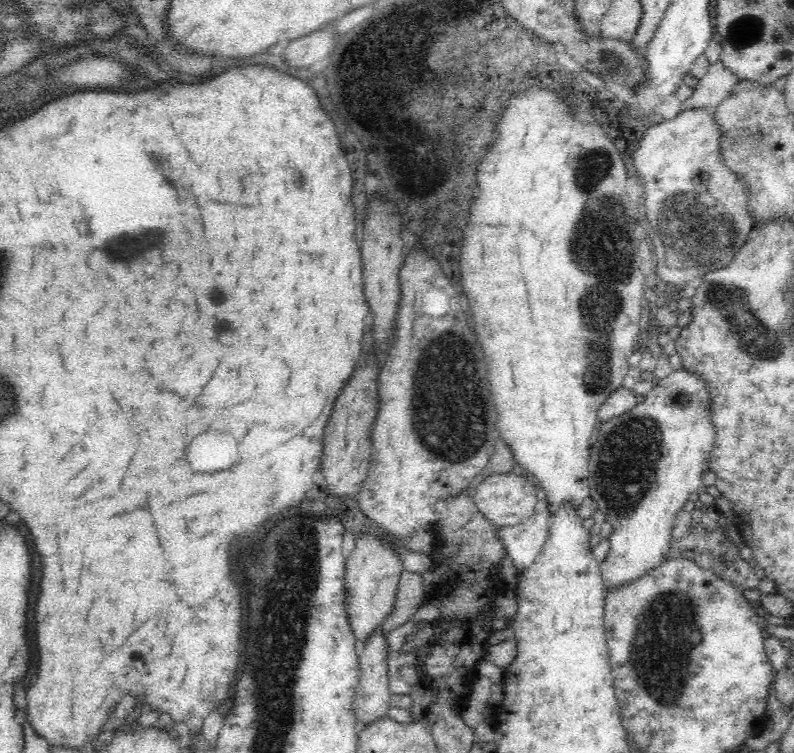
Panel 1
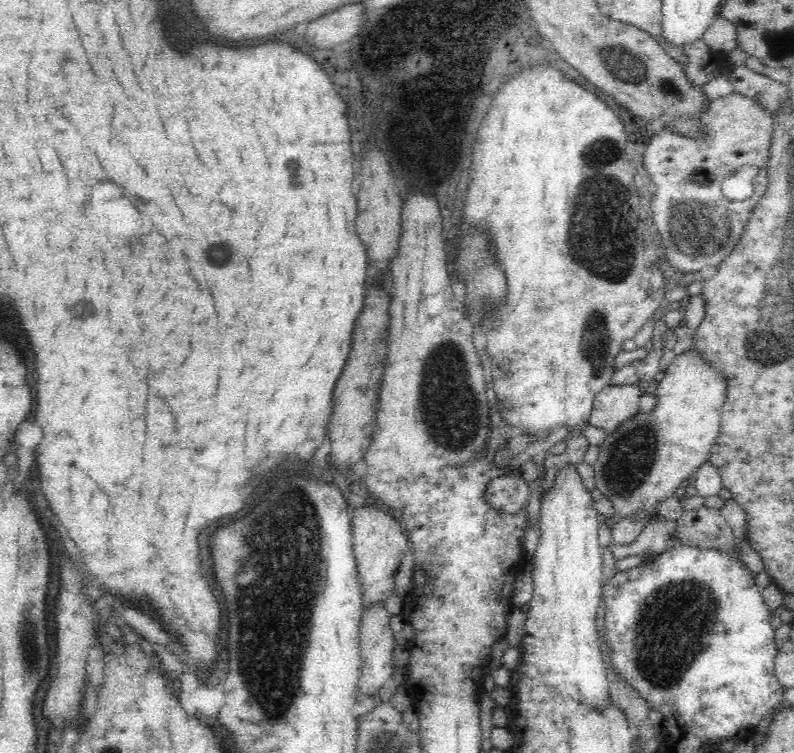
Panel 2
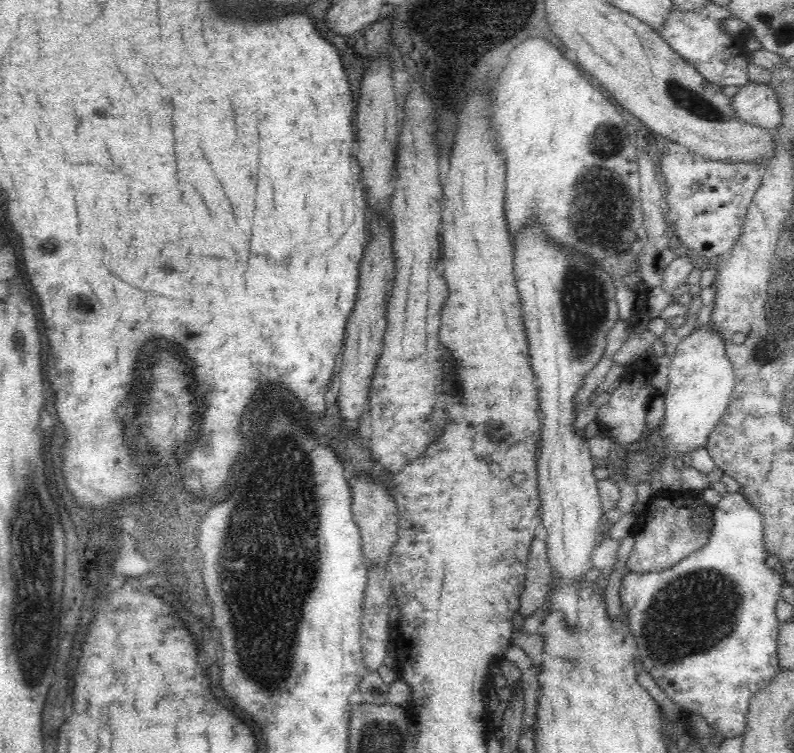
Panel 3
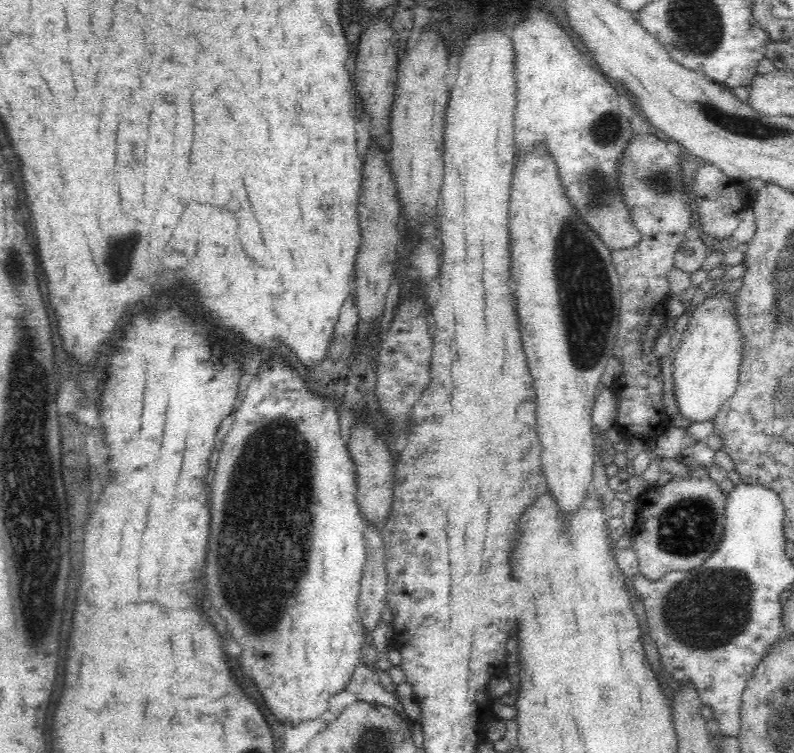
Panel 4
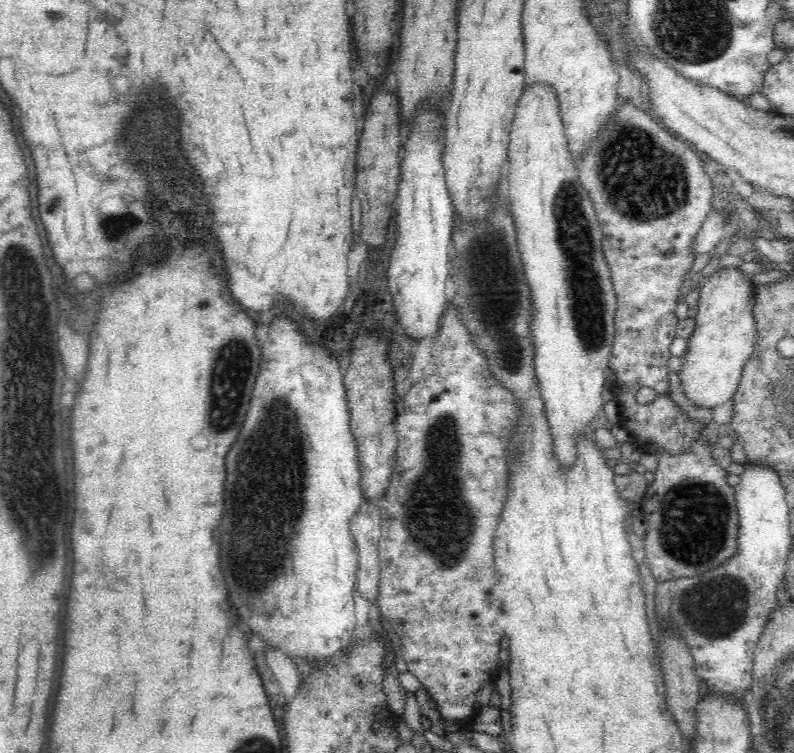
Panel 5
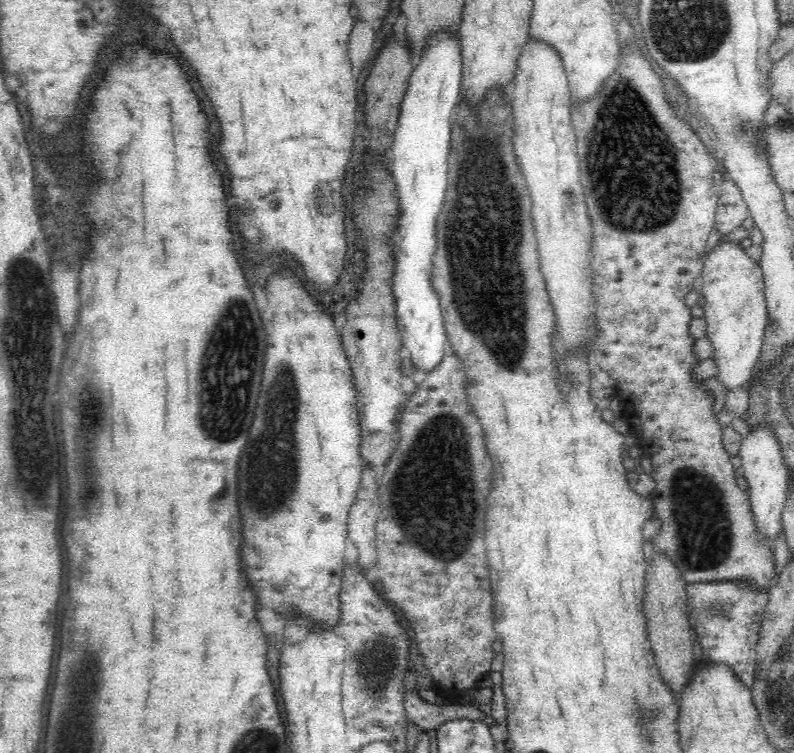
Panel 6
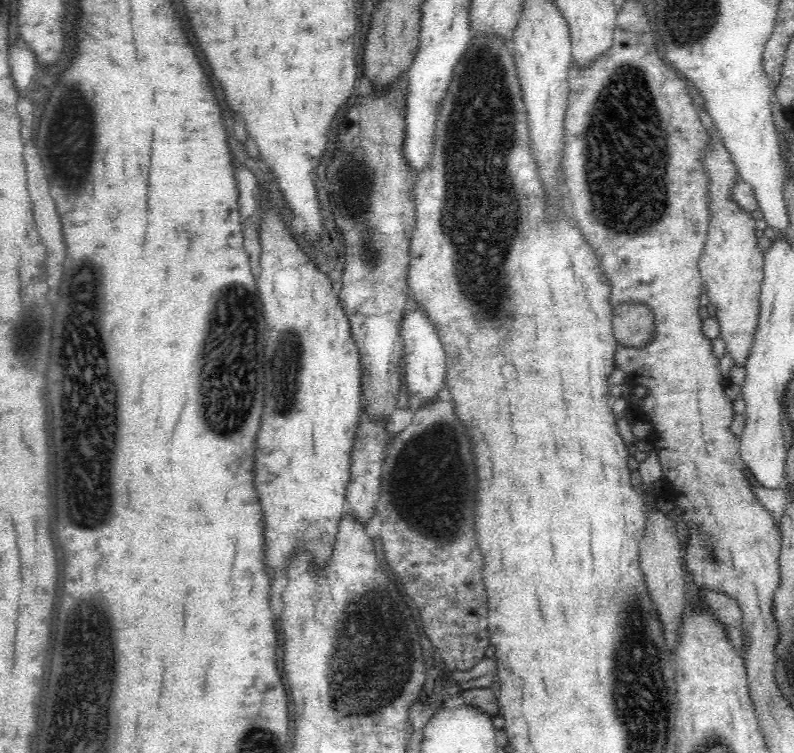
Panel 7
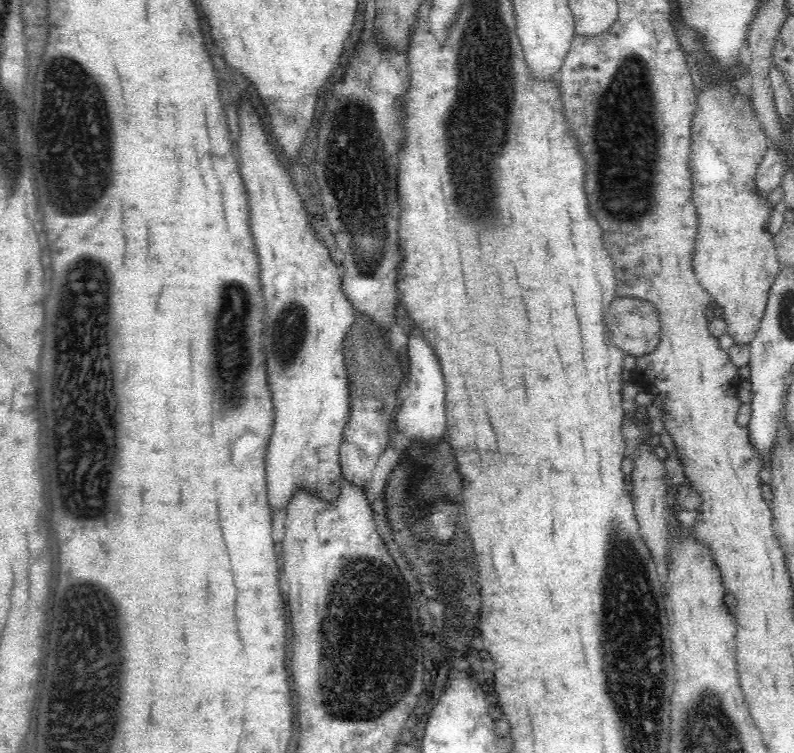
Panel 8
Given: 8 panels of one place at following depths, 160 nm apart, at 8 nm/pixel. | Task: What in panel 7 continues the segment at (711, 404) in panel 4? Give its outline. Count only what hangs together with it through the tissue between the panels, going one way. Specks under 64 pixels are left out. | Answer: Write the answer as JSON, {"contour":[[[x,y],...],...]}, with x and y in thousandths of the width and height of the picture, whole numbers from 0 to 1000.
{"contour":[[[898,169],[895,175],[897,183],[892,183],[892,205],[888,214],[888,223],[890,223],[890,234],[893,234],[894,243],[893,278],[895,293],[892,301],[888,328],[880,345],[880,360],[883,361],[885,386],[890,390],[893,401],[902,408],[899,422],[906,430],[904,446],[914,457],[914,471],[922,475],[923,486],[938,487],[940,478],[945,473],[945,465],[947,465],[950,445],[956,426],[956,396],[962,369],[962,336],[955,329],[955,317],[950,312],[952,305],[951,292],[945,288],[945,283],[953,278],[955,270],[952,270],[947,248],[931,239],[927,219],[922,215],[922,210],[916,203],[912,191],[907,190],[904,174]]]}

